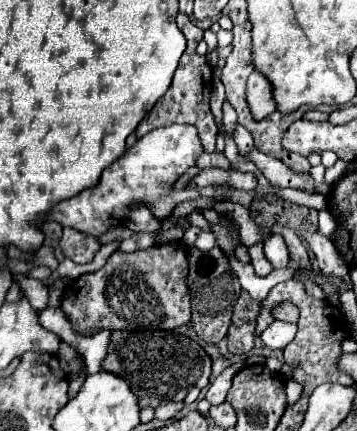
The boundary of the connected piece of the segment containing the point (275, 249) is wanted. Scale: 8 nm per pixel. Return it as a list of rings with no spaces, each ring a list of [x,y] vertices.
[[[273,234],[265,242],[265,256],[273,264],[273,268],[285,268],[289,264],[289,252],[287,252],[287,244],[283,236]]]

